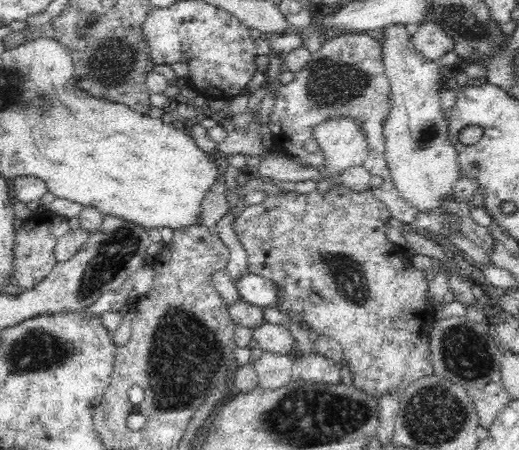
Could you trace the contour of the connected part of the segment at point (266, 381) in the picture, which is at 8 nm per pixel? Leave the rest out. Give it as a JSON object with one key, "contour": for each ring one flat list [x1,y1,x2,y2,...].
{"contour":[[264,351,262,356,254,361,254,368,258,373,258,384,270,389,287,385,296,377,295,366,288,355]]}

